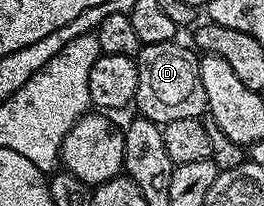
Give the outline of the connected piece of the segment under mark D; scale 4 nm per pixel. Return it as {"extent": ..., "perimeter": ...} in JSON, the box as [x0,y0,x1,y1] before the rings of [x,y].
{"extent":[134,42,207,126],"perimeter":[[[178,42],[168,44],[144,44],[139,47],[136,57],[138,65],[138,89],[134,95],[136,105],[143,117],[154,121],[159,126],[168,122],[176,122],[180,118],[199,119],[207,111],[206,95],[204,94],[204,82],[198,73],[198,60],[190,57],[186,48],[181,48]]]}

